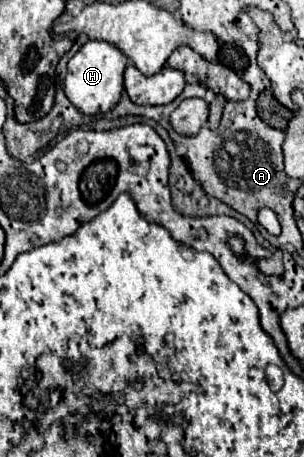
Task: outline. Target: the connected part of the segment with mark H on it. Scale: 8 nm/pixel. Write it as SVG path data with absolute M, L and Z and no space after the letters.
M89 40L81 50L69 60L69 72L65 76L65 94L69 102L83 114L105 114L113 110L123 92L123 72L127 68L125 54L107 42Z

